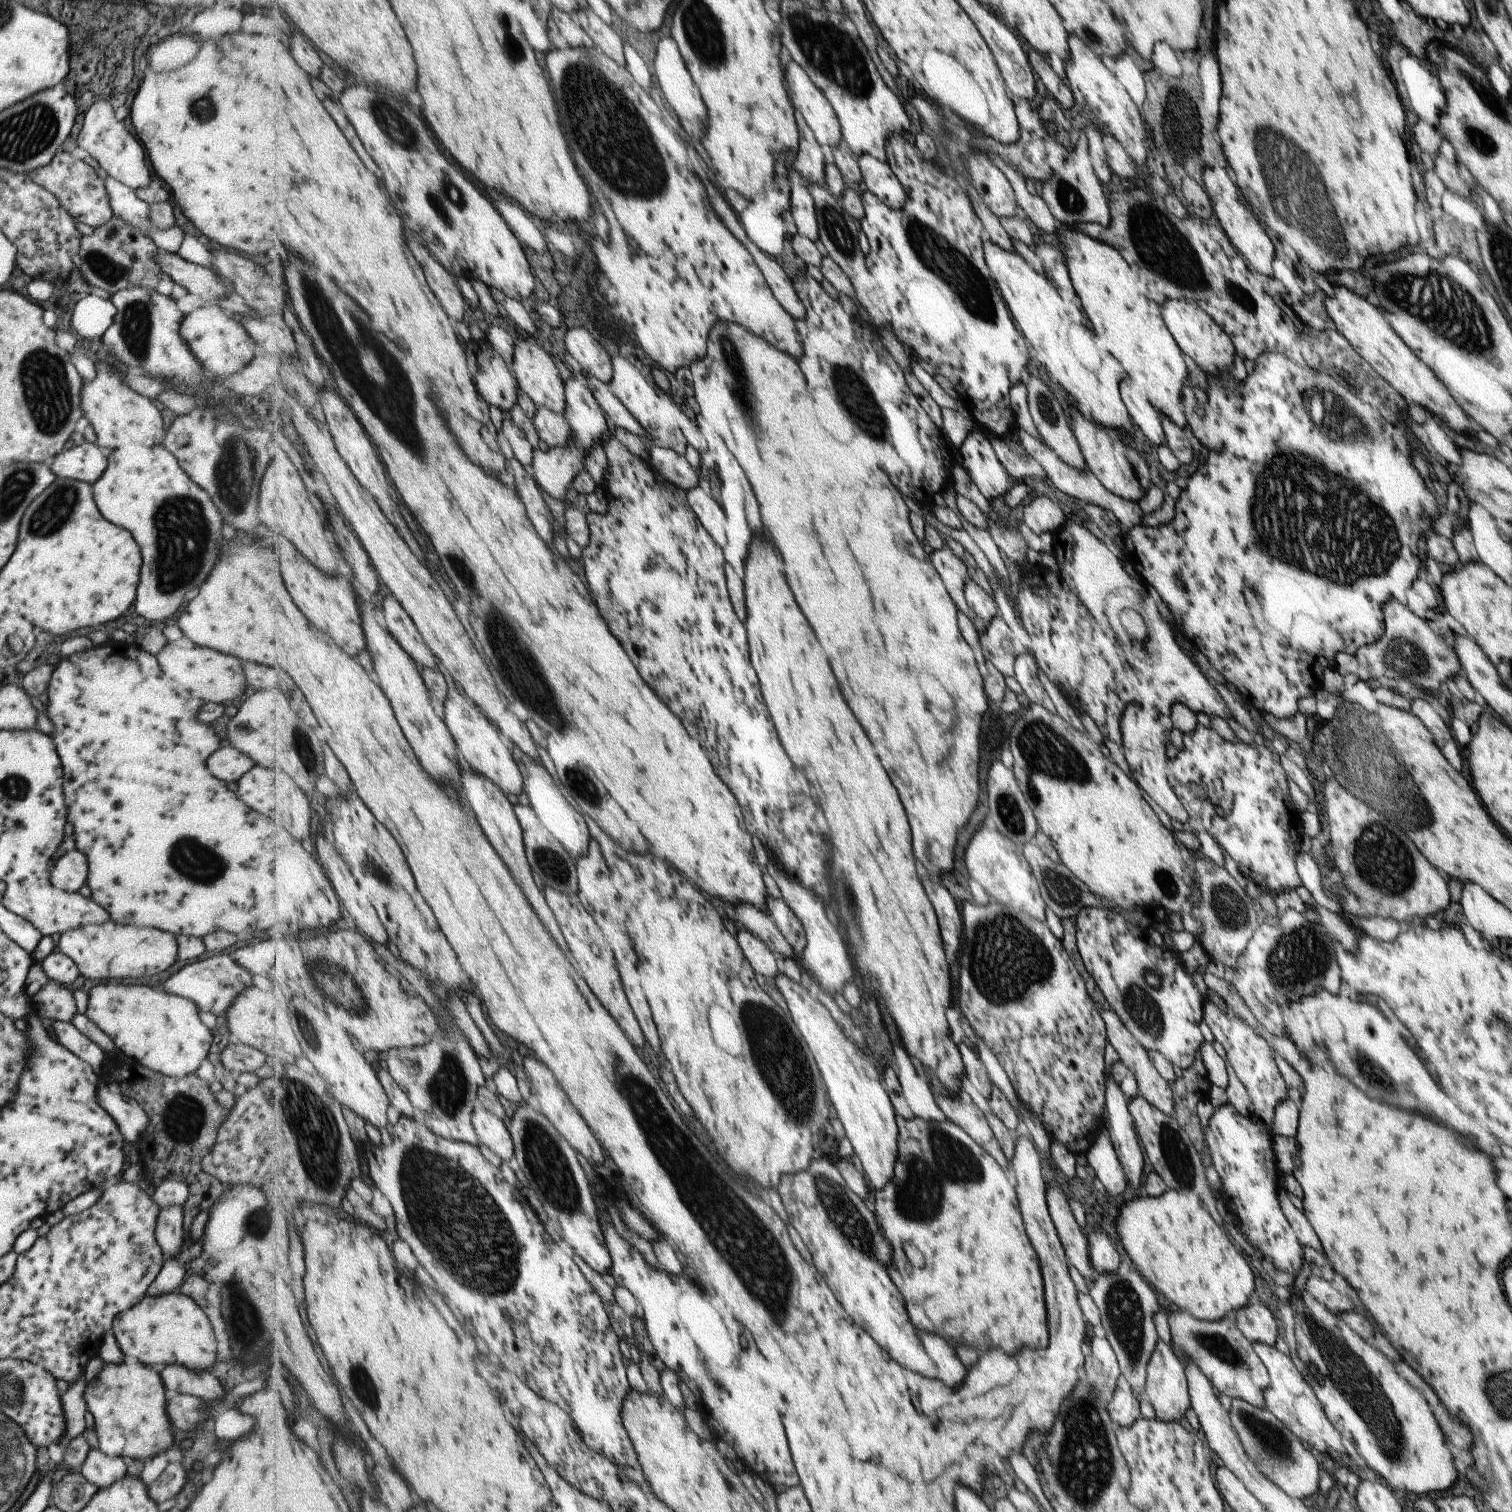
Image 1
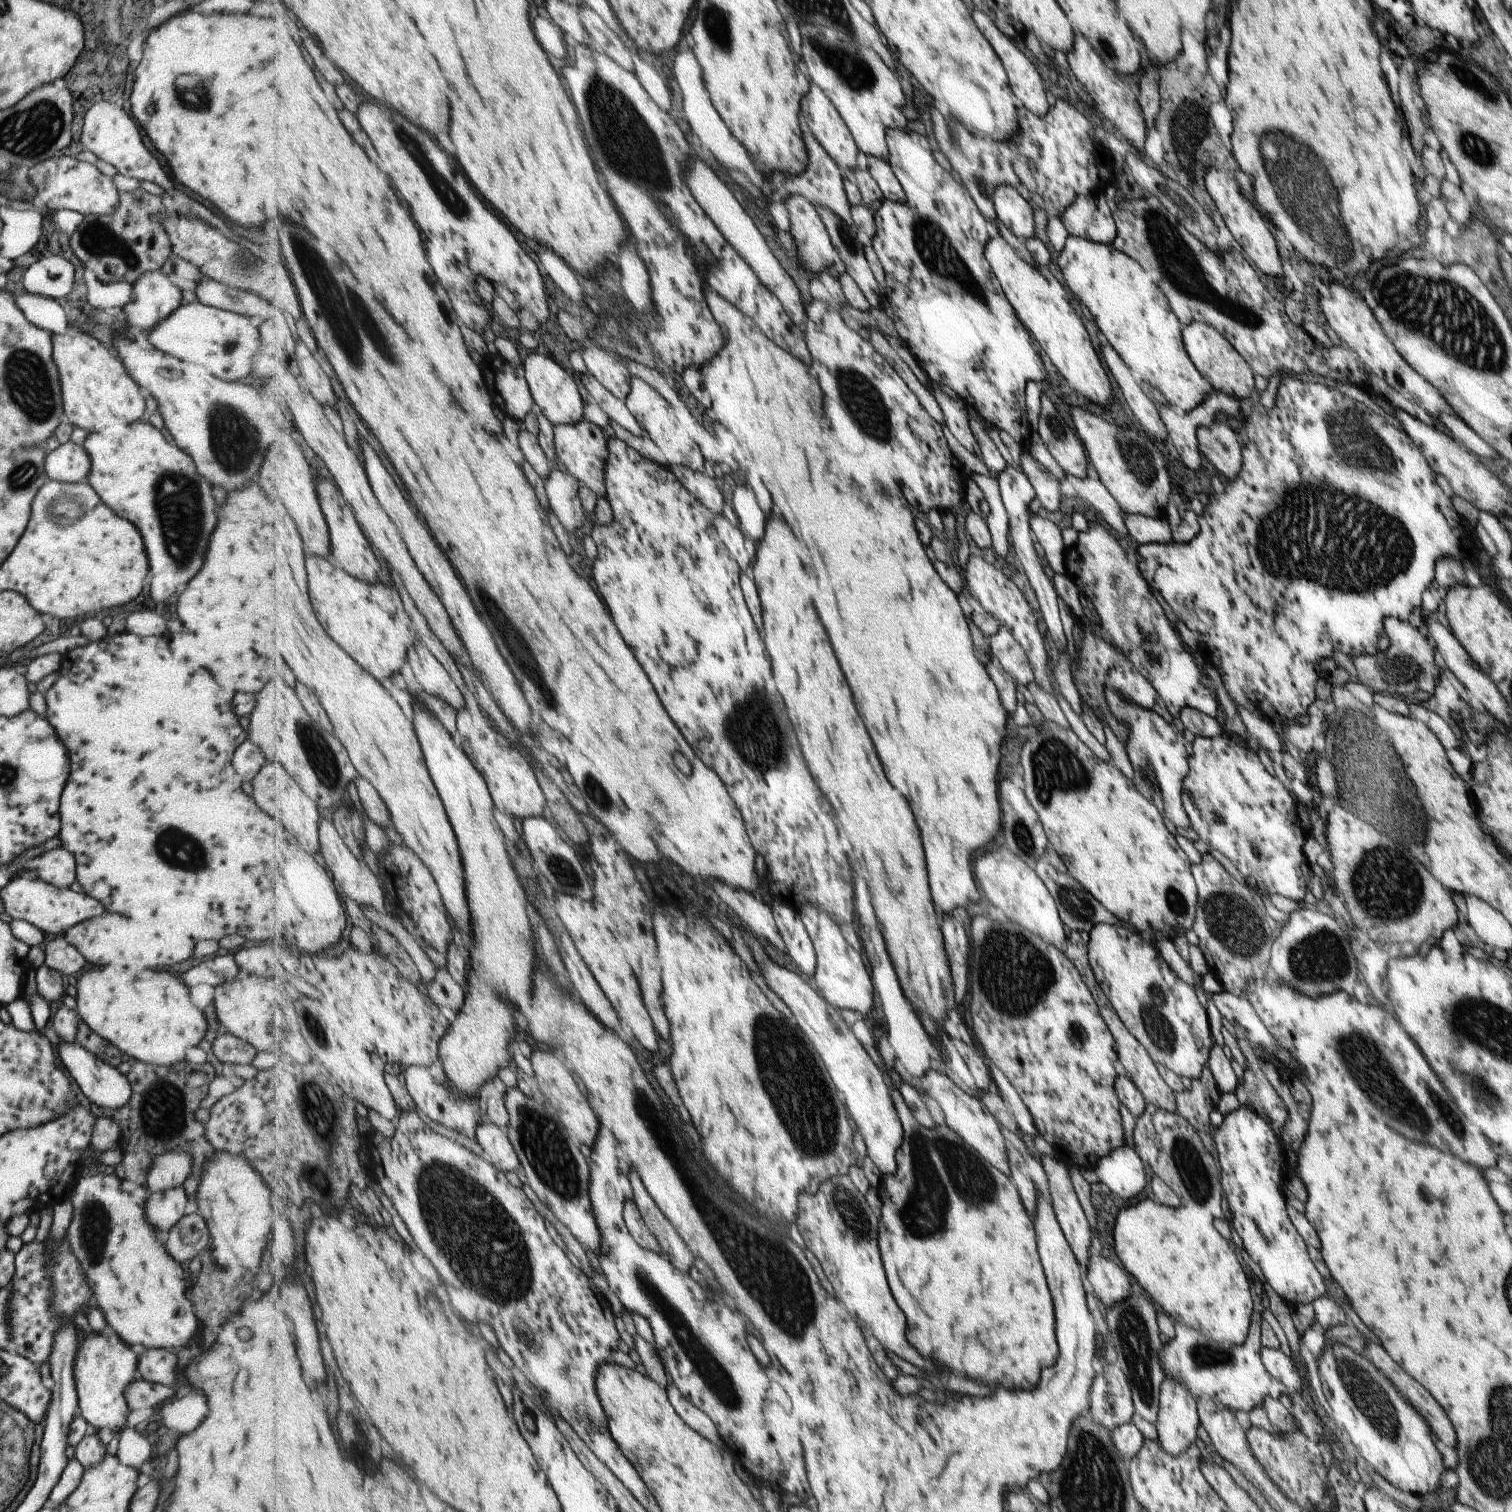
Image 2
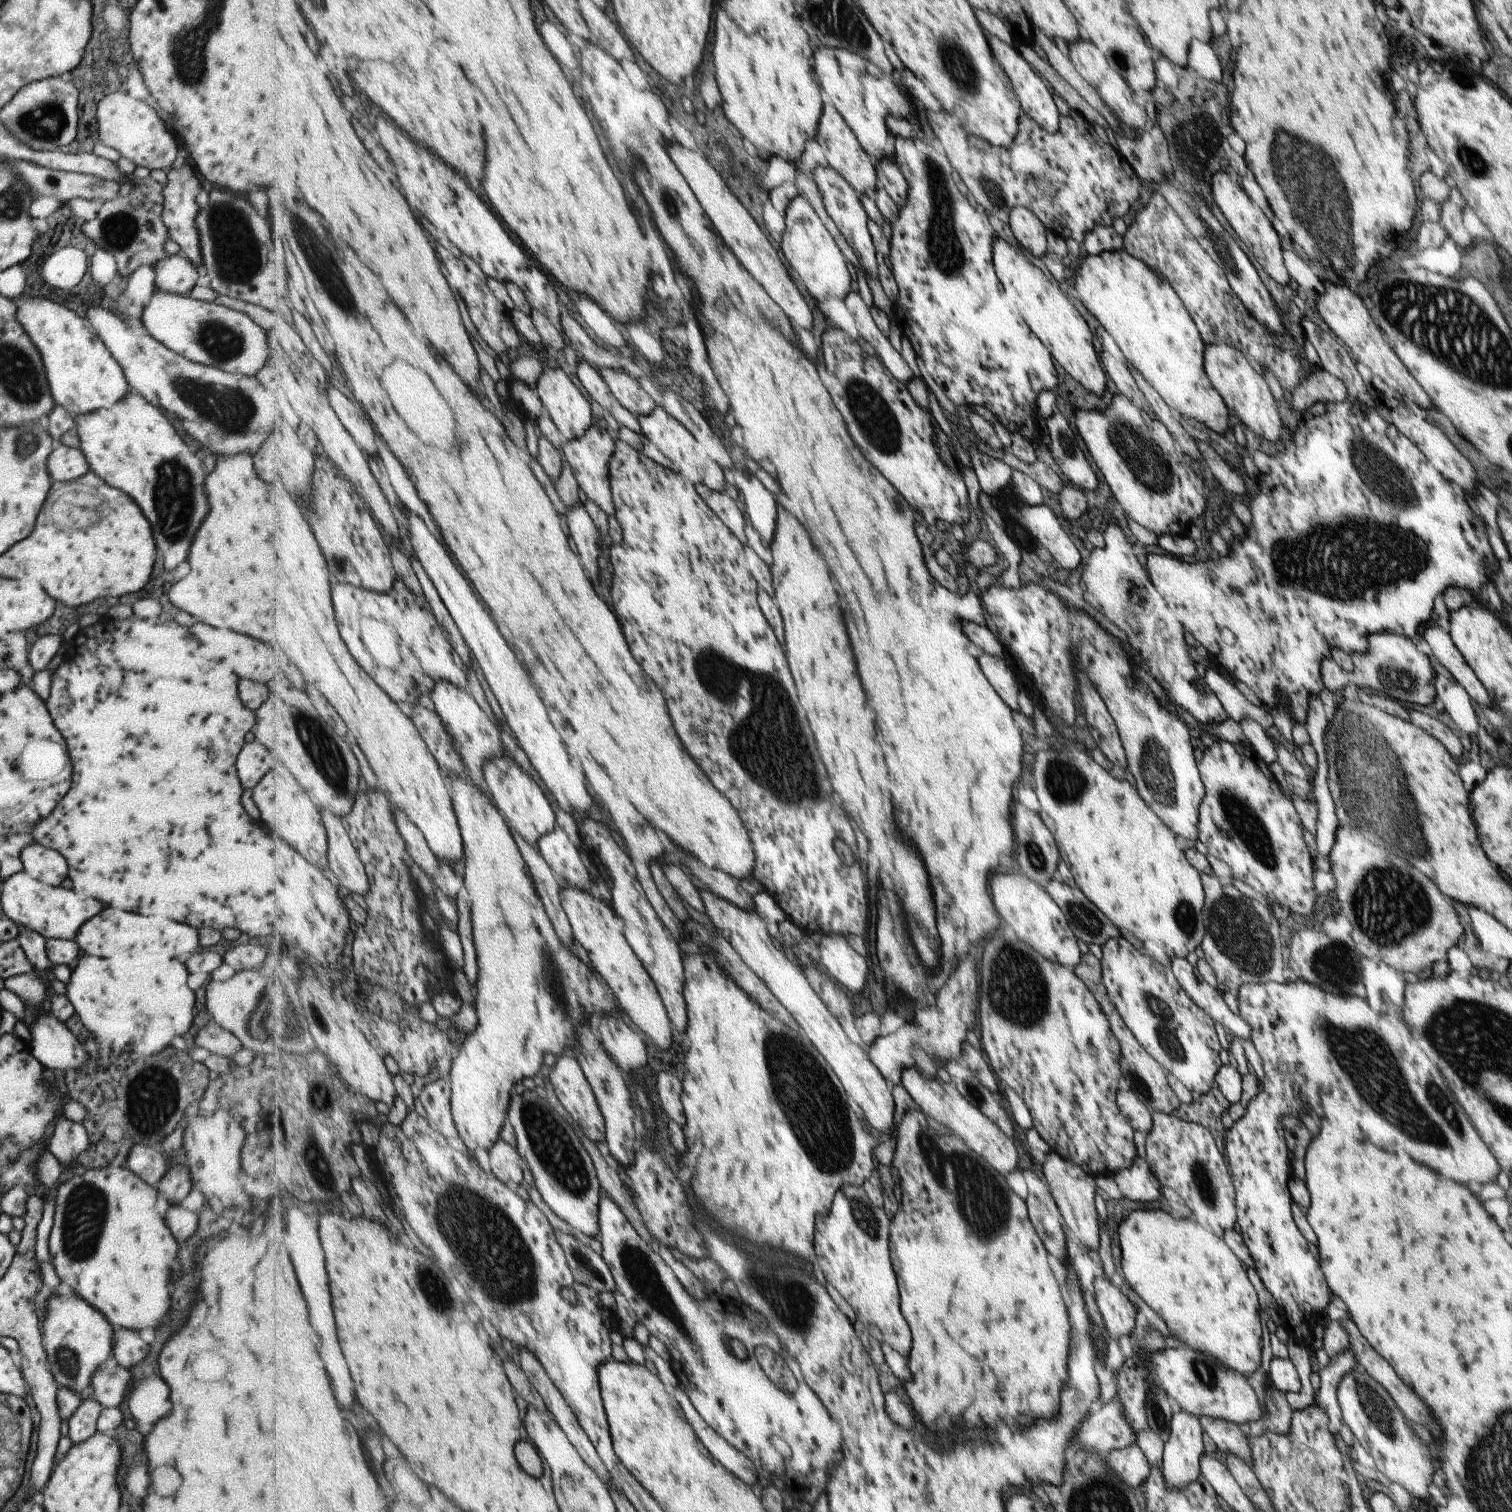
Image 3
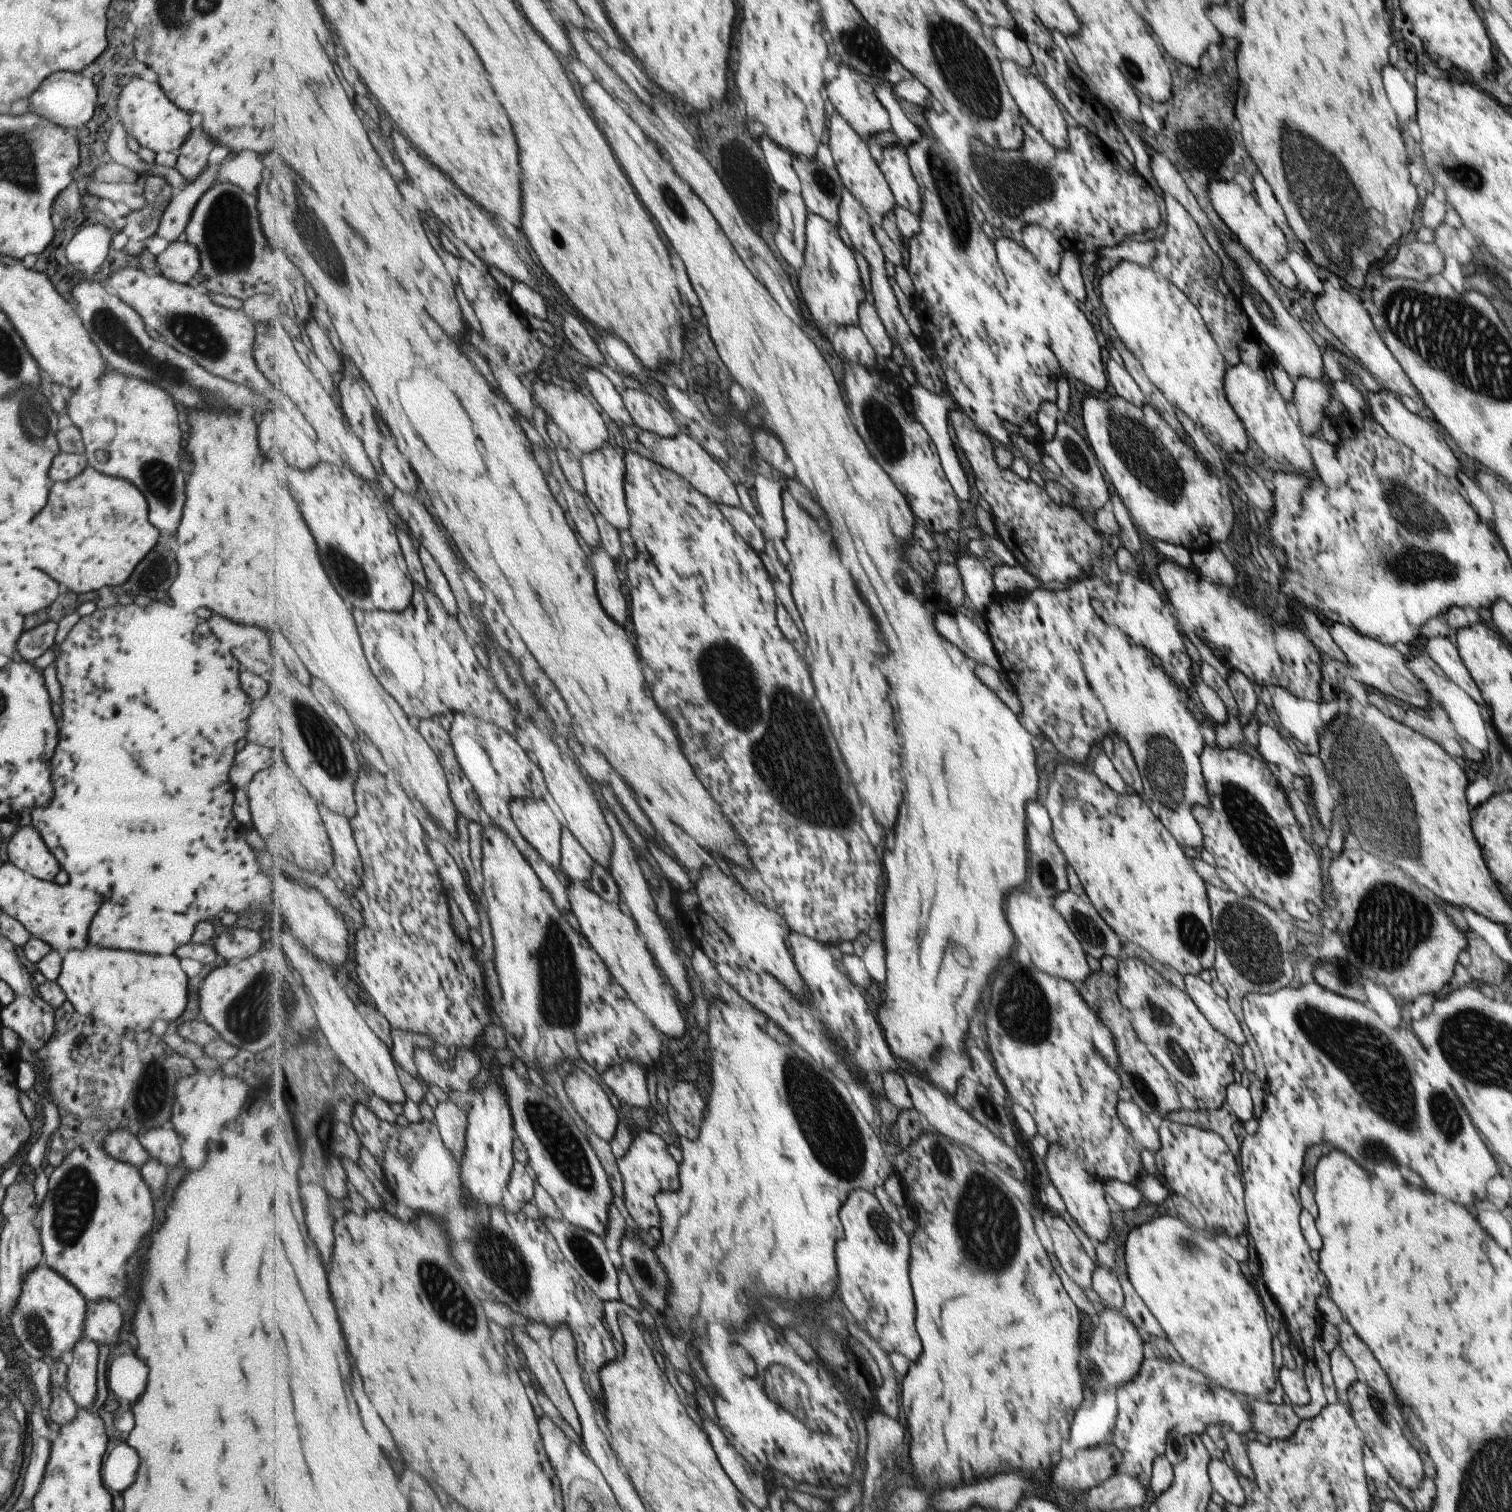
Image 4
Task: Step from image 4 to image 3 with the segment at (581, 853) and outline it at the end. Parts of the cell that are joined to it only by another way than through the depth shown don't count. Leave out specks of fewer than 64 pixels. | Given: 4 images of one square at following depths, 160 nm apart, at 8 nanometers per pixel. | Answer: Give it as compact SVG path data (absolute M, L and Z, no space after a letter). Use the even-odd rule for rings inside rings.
M561 826L543 836L538 844L537 847L550 867L555 873L562 875L569 886L595 894L595 886L591 887L591 872L587 871L587 866L583 864L579 848Z

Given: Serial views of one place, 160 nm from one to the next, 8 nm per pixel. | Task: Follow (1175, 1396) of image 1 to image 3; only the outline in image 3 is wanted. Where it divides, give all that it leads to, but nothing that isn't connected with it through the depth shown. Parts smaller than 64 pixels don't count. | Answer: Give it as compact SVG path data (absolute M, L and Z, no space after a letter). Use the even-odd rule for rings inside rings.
M1173 1409L1169 1430L1160 1471L1169 1489L1181 1491L1200 1475L1203 1431L1197 1418L1177 1409Z

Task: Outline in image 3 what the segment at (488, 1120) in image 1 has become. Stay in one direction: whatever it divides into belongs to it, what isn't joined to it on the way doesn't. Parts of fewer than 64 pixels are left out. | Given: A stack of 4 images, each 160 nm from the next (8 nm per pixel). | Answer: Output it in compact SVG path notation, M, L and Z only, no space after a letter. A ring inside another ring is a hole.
M501 1140L490 1150L489 1162L493 1175L504 1182L513 1191L517 1186L525 1185L523 1176L523 1159L517 1149Z

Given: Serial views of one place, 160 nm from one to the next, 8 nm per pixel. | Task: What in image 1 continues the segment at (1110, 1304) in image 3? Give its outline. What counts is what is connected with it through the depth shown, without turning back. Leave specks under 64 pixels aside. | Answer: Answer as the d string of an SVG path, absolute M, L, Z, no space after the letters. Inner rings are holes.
M1097 1230L1088 1234L1089 1262L1096 1275L1114 1273L1119 1266L1119 1254L1107 1236Z

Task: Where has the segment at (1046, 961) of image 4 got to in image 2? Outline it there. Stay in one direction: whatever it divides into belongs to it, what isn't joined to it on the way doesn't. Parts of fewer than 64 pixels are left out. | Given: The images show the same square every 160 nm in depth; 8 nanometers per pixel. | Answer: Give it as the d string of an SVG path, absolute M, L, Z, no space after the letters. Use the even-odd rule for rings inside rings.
M999 848L995 852L987 852L975 862L975 876L979 876L979 888L983 888L983 896L995 908L999 908L1009 921L1029 928L1031 934L1041 936L1041 940L1063 951L1066 938L1063 923L1053 897L1034 869L1020 861L1008 848Z

